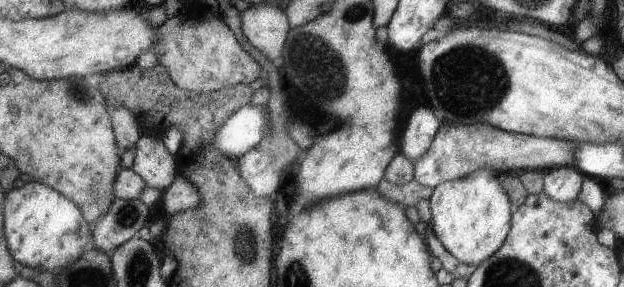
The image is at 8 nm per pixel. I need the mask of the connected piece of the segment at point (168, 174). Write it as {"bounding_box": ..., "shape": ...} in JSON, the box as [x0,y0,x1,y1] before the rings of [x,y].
{"bounding_box":[132,134,178,192],"shape":[[[142,134],[141,138],[136,142],[135,158],[132,169],[142,176],[145,184],[149,187],[157,188],[163,192],[175,180],[178,174],[178,165],[175,157],[165,148],[161,138]]]}

